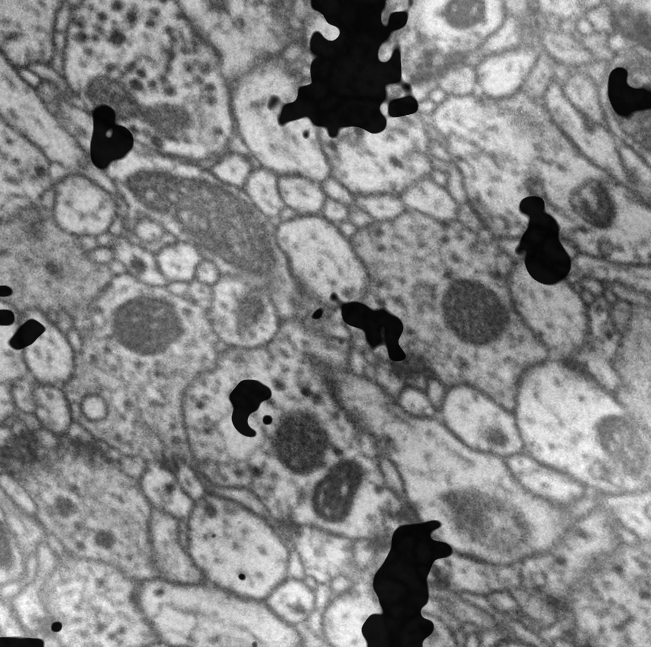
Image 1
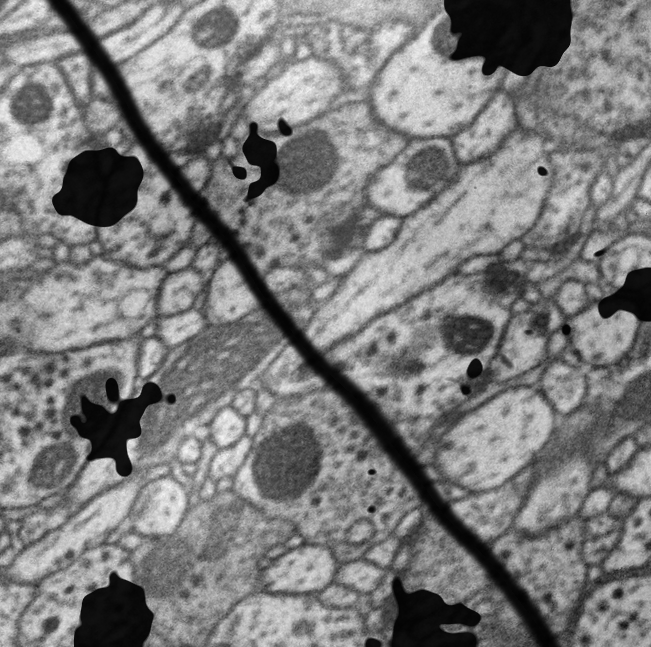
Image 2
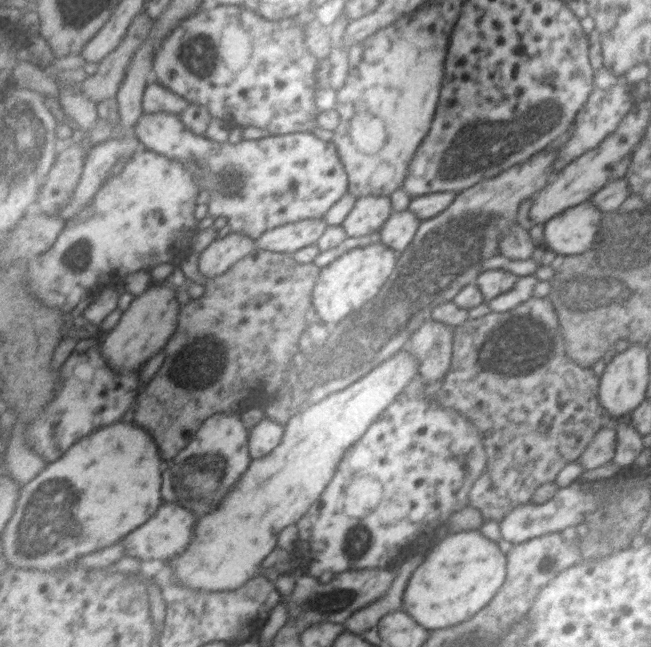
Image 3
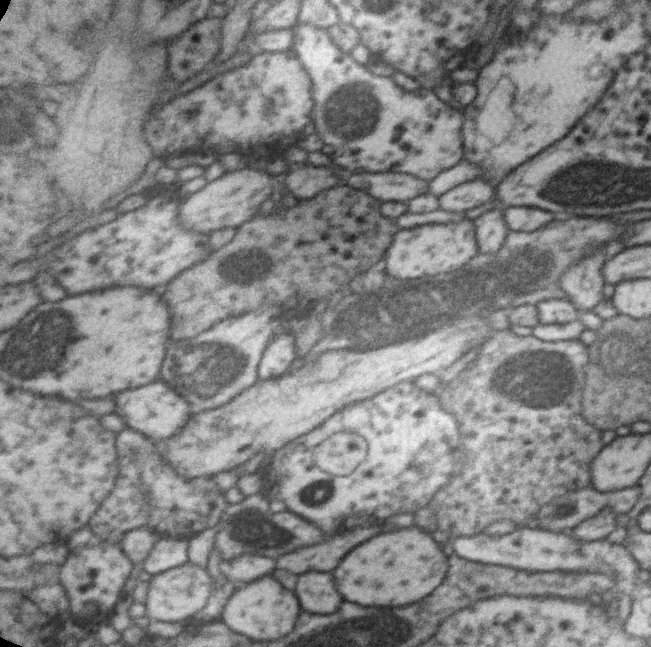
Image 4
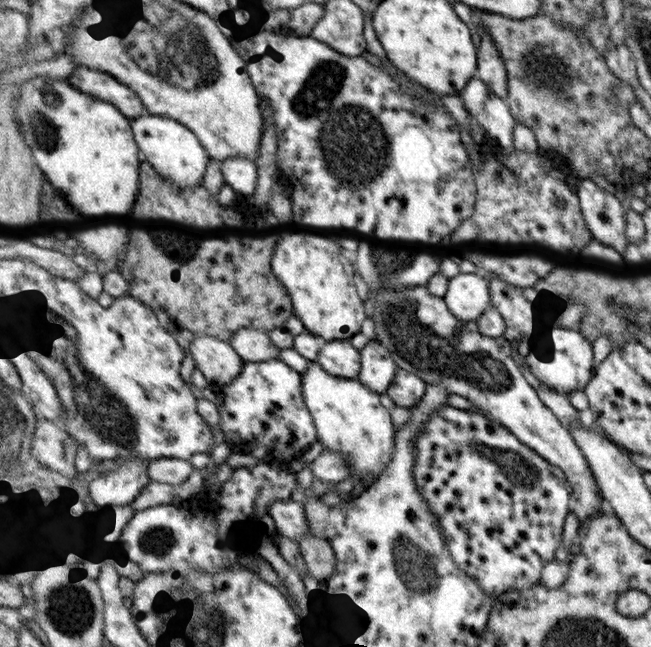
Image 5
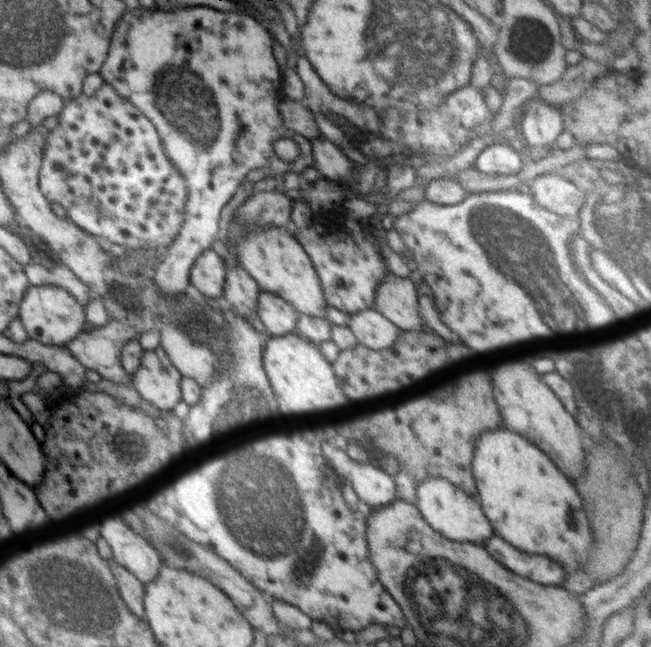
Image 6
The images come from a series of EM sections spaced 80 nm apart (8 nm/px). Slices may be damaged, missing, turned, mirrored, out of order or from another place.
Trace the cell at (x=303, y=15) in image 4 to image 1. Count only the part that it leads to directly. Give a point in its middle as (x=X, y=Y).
(x=510, y=36)

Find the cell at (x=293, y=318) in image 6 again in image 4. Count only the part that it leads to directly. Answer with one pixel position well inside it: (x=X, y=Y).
(x=464, y=197)

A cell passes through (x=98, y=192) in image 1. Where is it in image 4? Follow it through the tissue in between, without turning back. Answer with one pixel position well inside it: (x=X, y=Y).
(x=638, y=299)

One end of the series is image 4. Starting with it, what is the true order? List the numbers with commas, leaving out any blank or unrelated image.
4, 3, 2, 1, 5, 6

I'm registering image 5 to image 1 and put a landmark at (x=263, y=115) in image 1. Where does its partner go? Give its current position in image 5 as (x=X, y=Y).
(x=372, y=446)

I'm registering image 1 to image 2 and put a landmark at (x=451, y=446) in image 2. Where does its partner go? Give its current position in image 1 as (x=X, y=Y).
(x=226, y=512)

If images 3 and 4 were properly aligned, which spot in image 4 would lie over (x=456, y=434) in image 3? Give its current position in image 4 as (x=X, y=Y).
(x=453, y=435)

